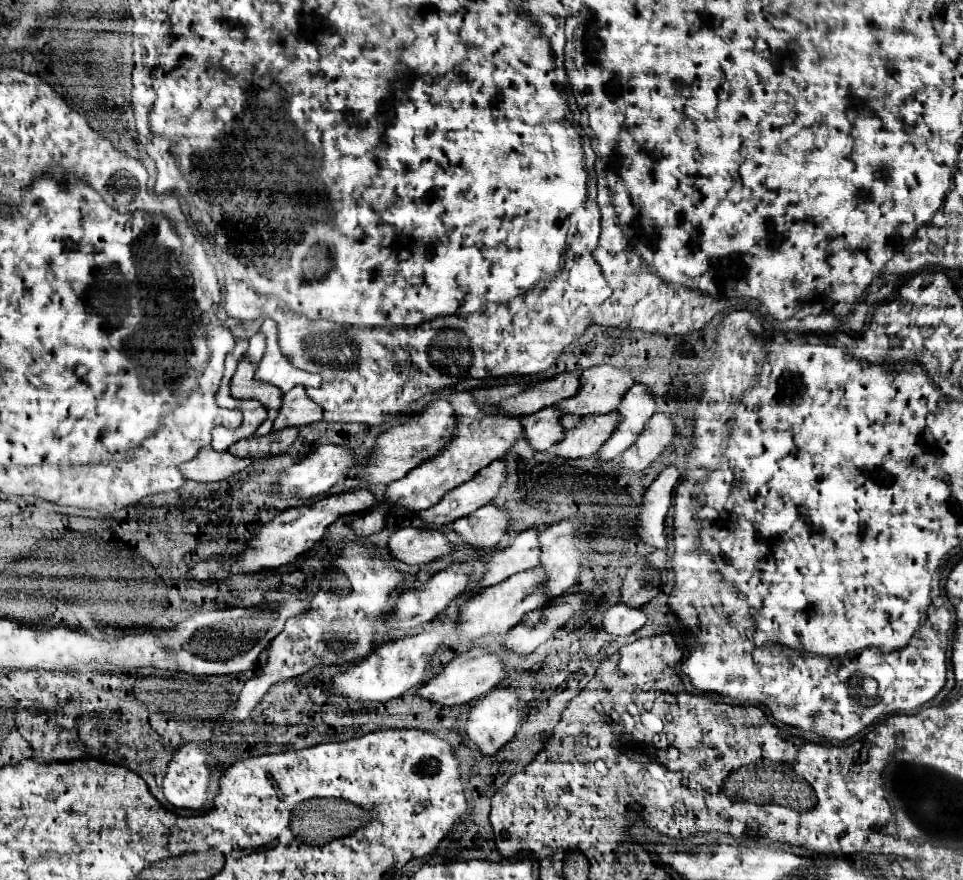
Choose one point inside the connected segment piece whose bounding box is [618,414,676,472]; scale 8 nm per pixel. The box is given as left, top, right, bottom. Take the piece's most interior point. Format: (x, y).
(659, 432)

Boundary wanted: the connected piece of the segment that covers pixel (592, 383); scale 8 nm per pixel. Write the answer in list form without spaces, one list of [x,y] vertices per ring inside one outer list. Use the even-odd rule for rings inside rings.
[[[594,366],[582,372],[580,390],[574,398],[562,400],[558,406],[564,414],[608,414],[622,404],[622,396],[634,386],[624,370],[612,366]]]

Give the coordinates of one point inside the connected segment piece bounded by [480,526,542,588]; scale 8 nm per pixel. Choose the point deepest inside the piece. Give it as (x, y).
(524, 553)

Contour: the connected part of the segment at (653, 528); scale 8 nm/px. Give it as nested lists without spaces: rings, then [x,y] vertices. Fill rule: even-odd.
[[[668,466],[660,472],[660,476],[648,486],[644,494],[644,510],[640,512],[640,528],[638,534],[644,542],[654,548],[664,548],[664,518],[672,504],[674,488],[680,480],[680,470],[676,466]]]

